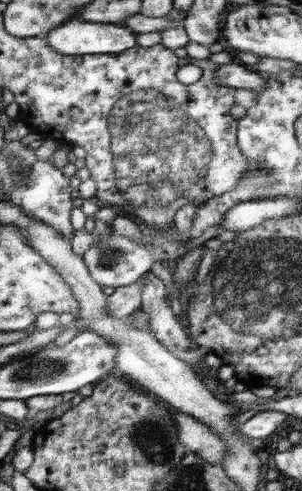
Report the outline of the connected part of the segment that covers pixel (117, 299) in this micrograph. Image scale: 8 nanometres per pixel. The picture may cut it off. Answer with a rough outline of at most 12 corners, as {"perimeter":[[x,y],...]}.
{"perimeter":[[145,278],[119,286],[106,299],[105,312],[127,318],[142,308]]}

